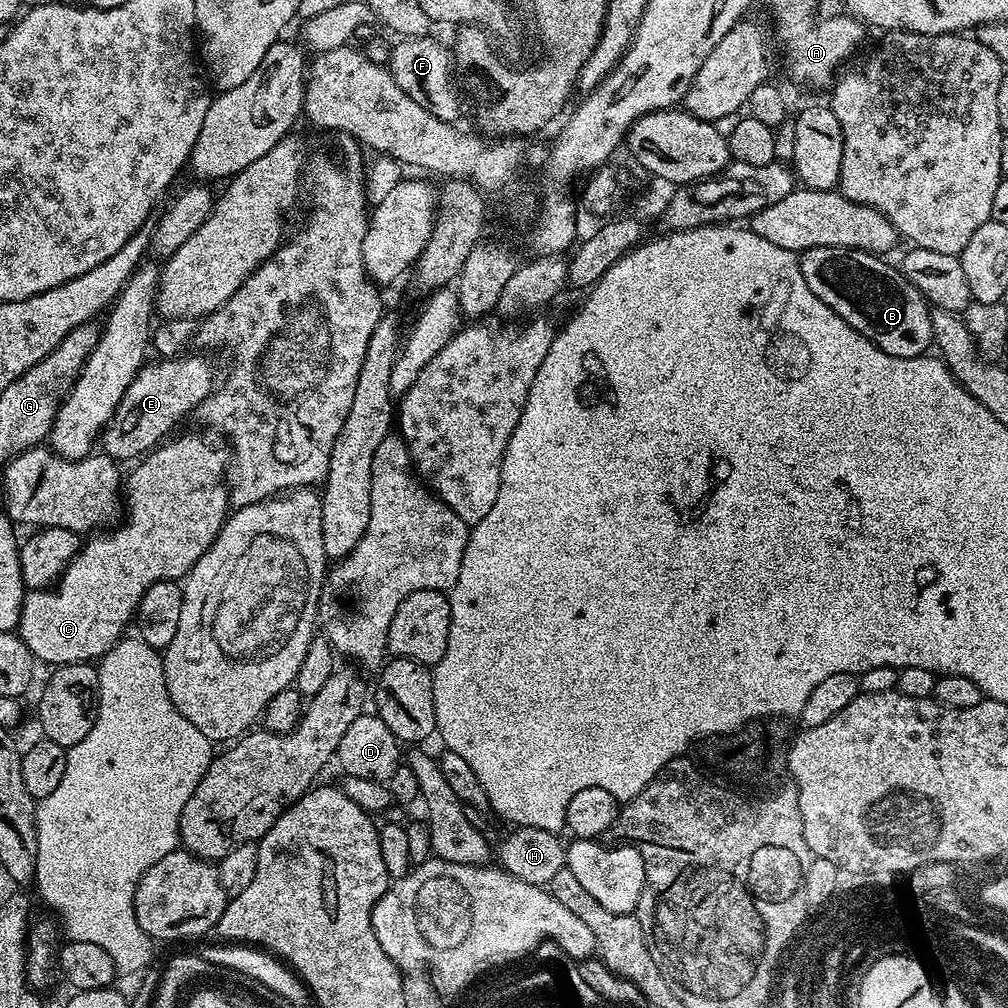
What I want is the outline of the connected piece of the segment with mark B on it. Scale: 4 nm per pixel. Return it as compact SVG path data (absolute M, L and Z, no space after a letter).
M818 246L817 248L807 248L805 252L799 253L800 269L802 278L806 278L806 286L838 314L858 334L870 338L874 346L878 346L886 354L897 356L898 358L914 358L923 356L933 347L932 338L932 308L924 295L916 289L899 267L891 268L887 264L887 259L871 252L860 252L856 248L831 248L830 246Z

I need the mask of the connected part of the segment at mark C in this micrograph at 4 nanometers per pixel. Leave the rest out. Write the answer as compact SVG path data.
M214 430L200 431L204 432L188 432L177 440L169 439L147 453L126 476L128 524L93 535L89 539L93 540L81 547L53 587L37 588L25 595L18 634L41 665L99 661L125 635L124 627L131 620L133 623L146 590L159 580L183 581L219 536L230 515L226 483L226 453L230 445Z

